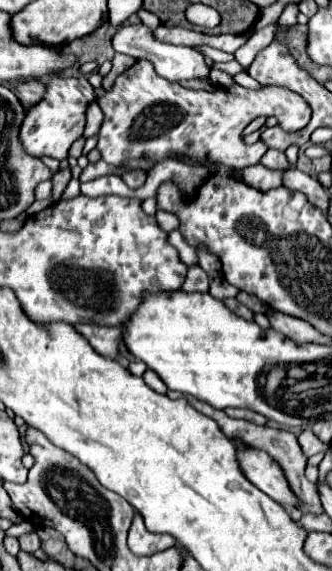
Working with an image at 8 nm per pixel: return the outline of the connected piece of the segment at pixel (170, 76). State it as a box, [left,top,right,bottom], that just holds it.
[113,25,209,81]

